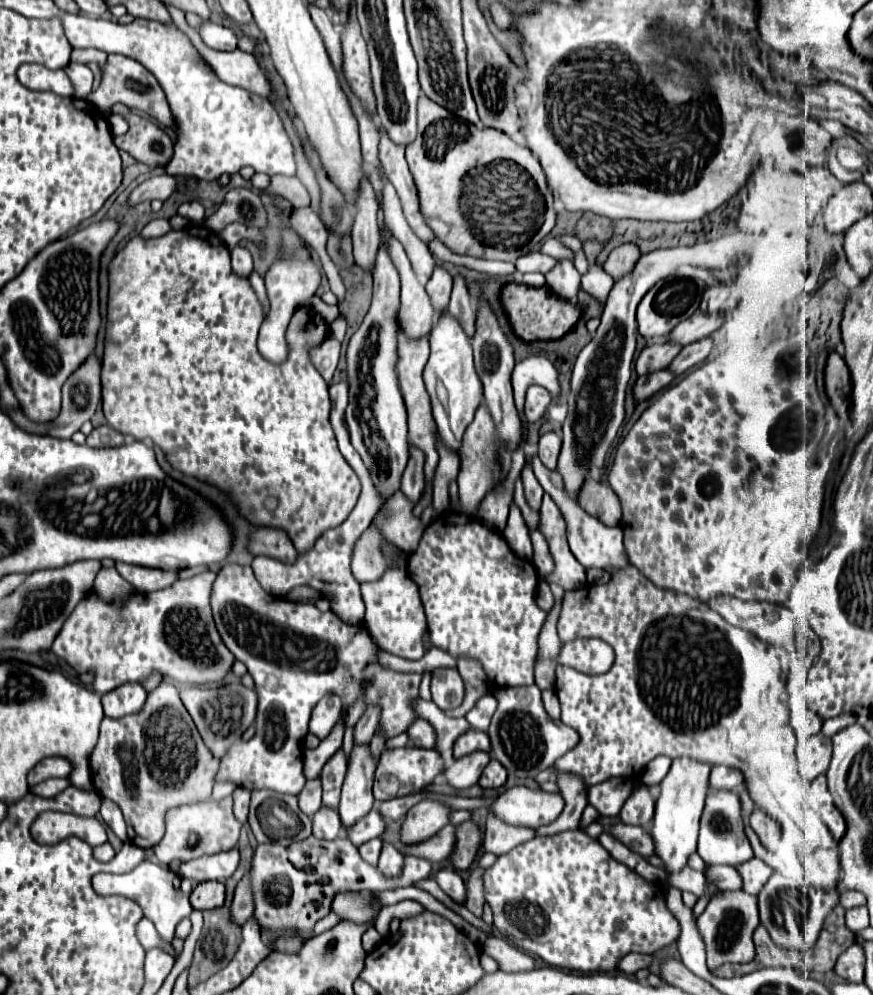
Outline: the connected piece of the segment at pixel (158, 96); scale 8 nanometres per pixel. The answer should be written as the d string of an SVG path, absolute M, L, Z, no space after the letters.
M109 54L107 56L107 62L103 66L103 78L101 78L99 88L95 90L93 102L101 112L111 108L113 104L125 104L127 108L147 112L149 116L157 118L161 124L171 126L173 130L177 130L177 122L175 122L175 118L171 114L171 108L169 108L169 102L165 98L165 92L159 86L159 82L155 80L155 76L145 66L141 66L137 60L121 56L121 54Z

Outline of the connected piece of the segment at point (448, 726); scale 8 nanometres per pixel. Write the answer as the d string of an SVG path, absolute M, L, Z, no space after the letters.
M419 698L419 704L415 706L415 712L419 712L421 718L429 720L437 732L437 748L439 752L453 748L455 740L471 730L471 724L465 718L447 718L443 710L439 710L433 702L425 702Z

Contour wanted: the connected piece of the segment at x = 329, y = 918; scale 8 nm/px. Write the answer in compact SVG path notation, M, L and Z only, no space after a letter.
M331 912L331 914L327 914L325 918L321 918L321 920L319 920L319 922L317 922L315 926L313 926L313 930L311 930L309 934L311 934L311 936L317 936L317 934L323 934L323 932L331 930L331 928L333 928L333 926L335 926L337 922L341 922L341 920L339 920L339 916Z

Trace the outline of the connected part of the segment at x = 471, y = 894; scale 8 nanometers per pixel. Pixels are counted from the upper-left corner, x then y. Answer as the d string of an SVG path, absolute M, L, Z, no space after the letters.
M473 868L473 870L471 870L471 876L469 876L469 880L467 880L465 904L463 904L469 912L473 912L473 914L479 916L479 918L481 918L481 914L483 914L483 904L485 904L481 876L483 876L483 868Z

